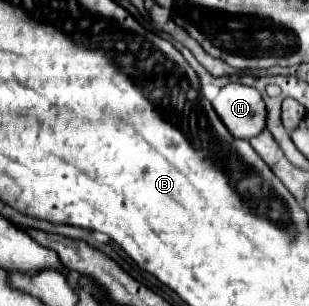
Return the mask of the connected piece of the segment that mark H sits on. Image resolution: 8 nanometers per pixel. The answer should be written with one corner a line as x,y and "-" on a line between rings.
231,81
213,99
213,109
237,139
251,139
265,129
265,103
257,89

